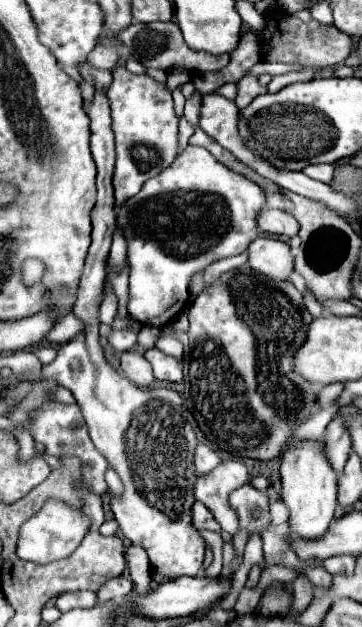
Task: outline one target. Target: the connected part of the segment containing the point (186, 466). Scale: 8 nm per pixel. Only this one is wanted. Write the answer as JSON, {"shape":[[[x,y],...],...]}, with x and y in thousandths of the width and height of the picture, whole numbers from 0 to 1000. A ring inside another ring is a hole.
{"shape":[[[262,144],[240,179],[251,191],[251,246],[268,262],[268,325],[251,338],[257,389],[246,396],[213,482],[202,501],[235,523],[163,555],[157,571],[119,584],[113,603],[146,603],[207,632],[246,683],[262,715],[301,734],[340,769],[340,788],[307,791],[307,813],[329,845],[362,868],[384,868],[412,884],[417,903],[450,922],[544,919],[561,906],[566,861],[528,836],[528,807],[539,801],[539,743],[533,724],[544,695],[522,676],[522,657],[489,625],[461,619],[390,622],[351,603],[323,596],[290,574],[273,545],[273,485],[290,453],[290,418],[312,386],[318,357],[318,313],[312,313],[312,268],[318,230],[307,207],[301,159],[285,144]]]}

